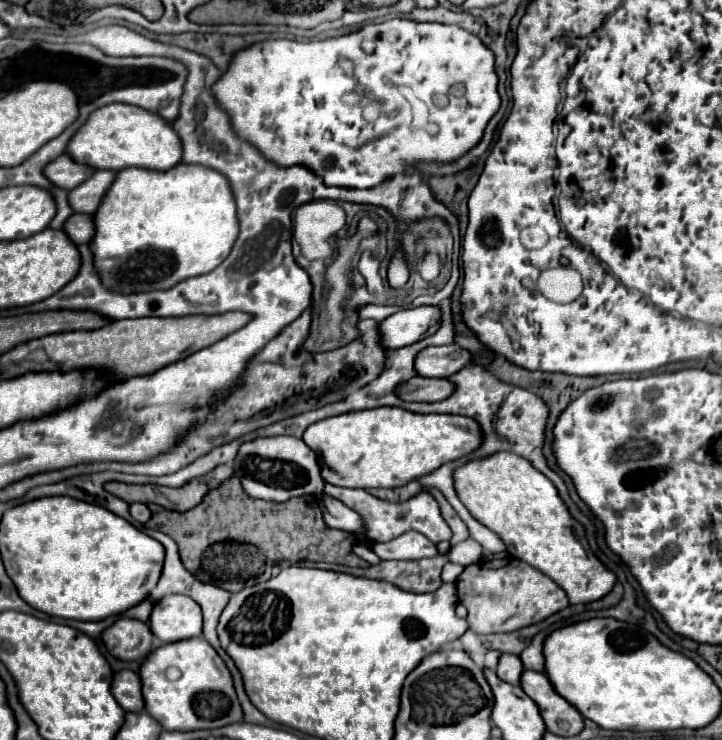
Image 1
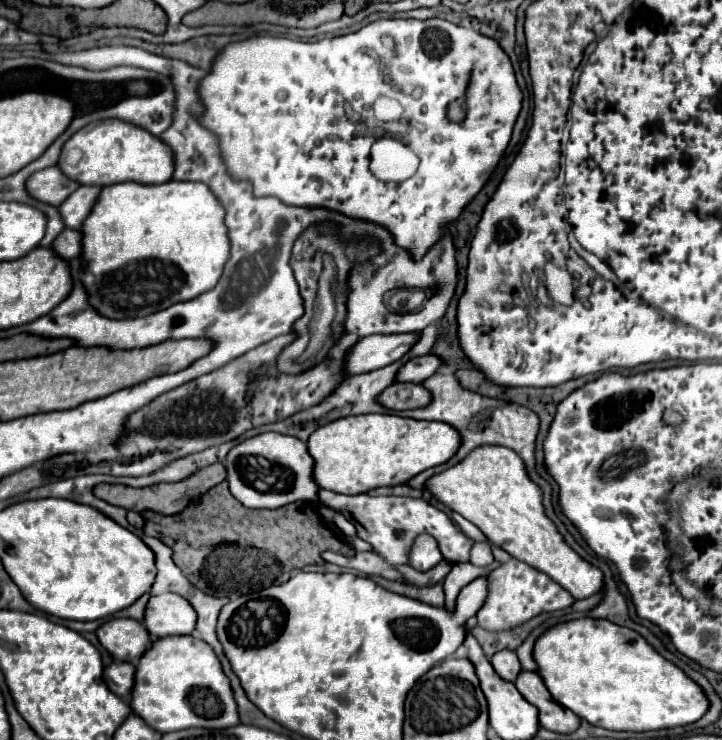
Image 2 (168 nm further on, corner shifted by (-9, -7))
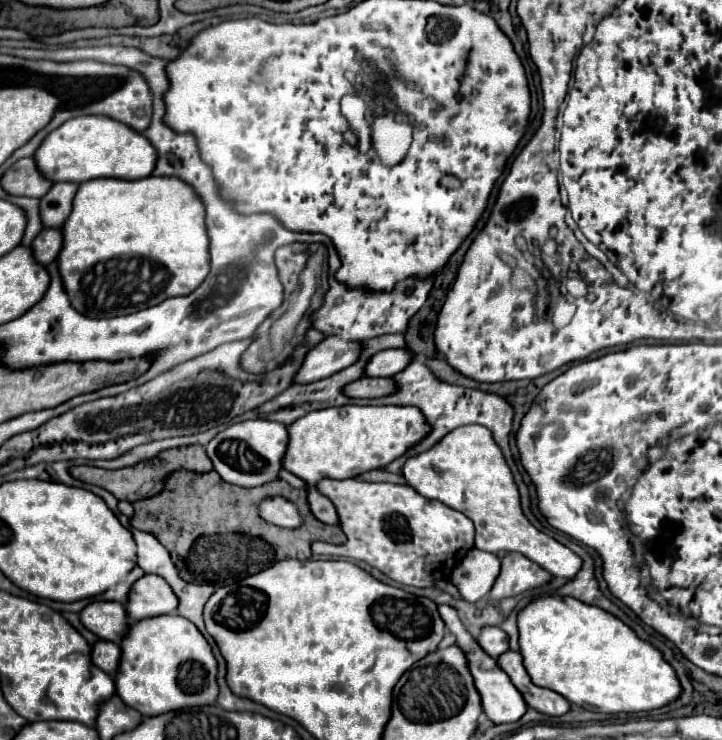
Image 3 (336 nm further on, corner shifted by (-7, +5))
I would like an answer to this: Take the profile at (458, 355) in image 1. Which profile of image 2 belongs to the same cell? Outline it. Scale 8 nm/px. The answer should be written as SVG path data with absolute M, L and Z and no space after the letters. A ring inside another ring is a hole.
M425 354L419 358L411 358L409 362L405 362L399 372L395 374L395 382L413 382L419 384L425 378L429 378L433 372L437 372L437 368L441 366L441 360L433 354Z

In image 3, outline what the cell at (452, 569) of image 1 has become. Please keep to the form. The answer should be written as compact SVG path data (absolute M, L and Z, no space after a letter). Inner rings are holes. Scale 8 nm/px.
M441 604L441 606L439 606L439 614L441 614L443 622L447 624L447 628L457 636L457 646L465 652L465 656L467 656L467 660L469 660L469 670L471 670L471 674L473 674L473 678L475 678L475 686L477 686L477 690L479 690L479 694L481 694L483 710L485 710L485 714L489 716L489 720L495 722L495 724L517 722L517 720L527 712L527 704L525 704L523 696L519 696L519 690L511 684L509 676L499 668L499 664L497 664L495 658L483 654L479 642L471 636L471 632L467 632L465 624L461 624L461 618L459 618L459 614L455 612L455 608L451 608L449 604Z

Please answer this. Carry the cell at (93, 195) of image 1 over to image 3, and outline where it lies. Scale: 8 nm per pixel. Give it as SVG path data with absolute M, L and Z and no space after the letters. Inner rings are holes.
M57 182L41 198L41 220L45 228L61 228L73 208L75 192L79 190L77 182Z

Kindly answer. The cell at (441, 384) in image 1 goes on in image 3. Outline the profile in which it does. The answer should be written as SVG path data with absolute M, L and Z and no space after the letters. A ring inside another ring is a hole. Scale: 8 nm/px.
M363 376L361 380L349 384L345 388L345 392L351 398L383 398L383 396L393 394L397 388L399 386L395 384L393 378L369 378L369 376Z

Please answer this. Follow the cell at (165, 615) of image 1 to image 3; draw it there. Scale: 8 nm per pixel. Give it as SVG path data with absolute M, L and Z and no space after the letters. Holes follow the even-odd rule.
M143 576L139 578L131 592L129 592L129 620L145 620L153 616L163 616L163 614L173 614L177 608L179 598L175 592L171 592L171 586L159 578L159 576Z

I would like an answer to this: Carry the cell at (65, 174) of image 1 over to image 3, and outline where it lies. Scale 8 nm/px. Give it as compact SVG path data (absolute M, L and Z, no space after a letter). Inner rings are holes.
M23 158L23 160L15 162L3 174L1 184L9 194L31 196L31 198L43 198L49 192L49 188L53 186L53 182L47 180L43 176L43 172L39 172L35 158Z

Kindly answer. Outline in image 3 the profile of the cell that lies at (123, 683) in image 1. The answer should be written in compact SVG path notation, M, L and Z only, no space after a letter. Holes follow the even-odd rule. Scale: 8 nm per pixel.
M99 640L97 644L93 644L91 658L93 658L93 664L95 664L97 668L101 668L103 672L115 676L115 674L117 674L119 660L121 660L121 648L115 646L113 642Z

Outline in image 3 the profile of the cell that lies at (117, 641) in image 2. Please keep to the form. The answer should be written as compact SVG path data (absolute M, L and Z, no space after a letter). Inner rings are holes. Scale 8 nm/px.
M91 602L79 616L83 626L101 640L119 642L127 630L127 610L119 602Z

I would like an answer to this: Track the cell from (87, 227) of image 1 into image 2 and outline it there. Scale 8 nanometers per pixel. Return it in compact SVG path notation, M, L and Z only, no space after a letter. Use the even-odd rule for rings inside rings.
M65 228L51 244L53 252L61 256L63 260L73 260L81 252L81 232L79 230L69 230Z

